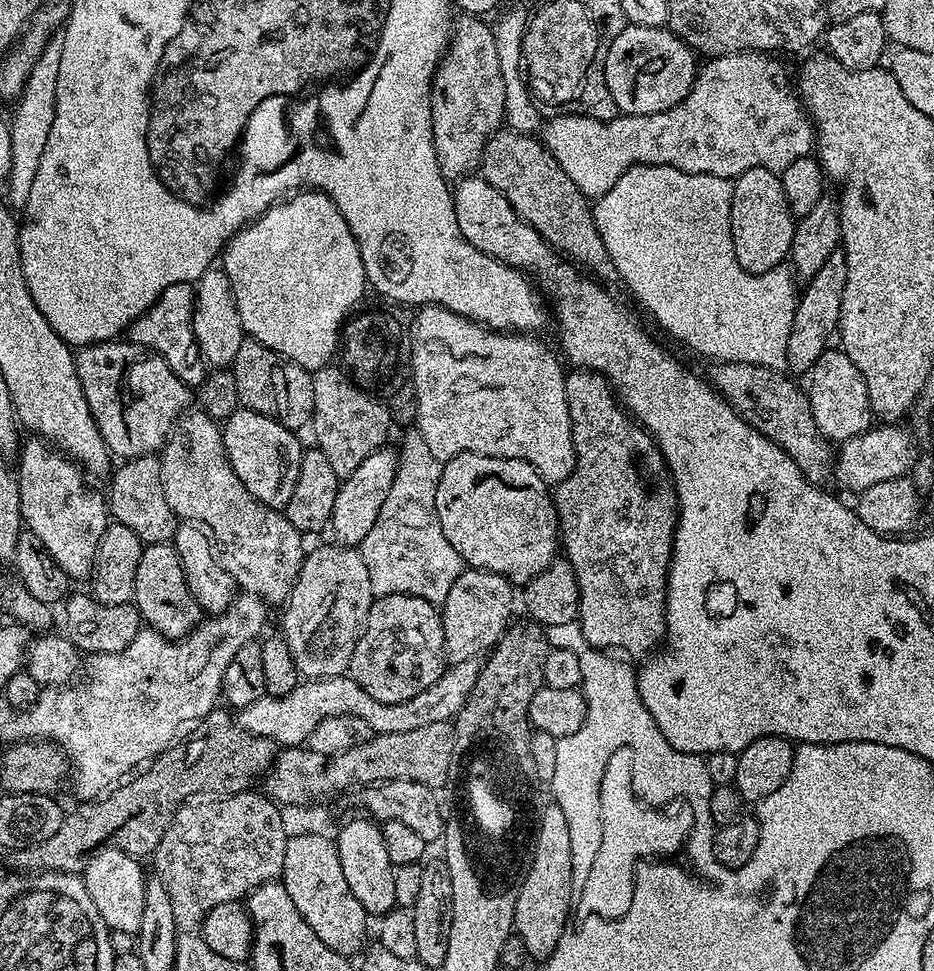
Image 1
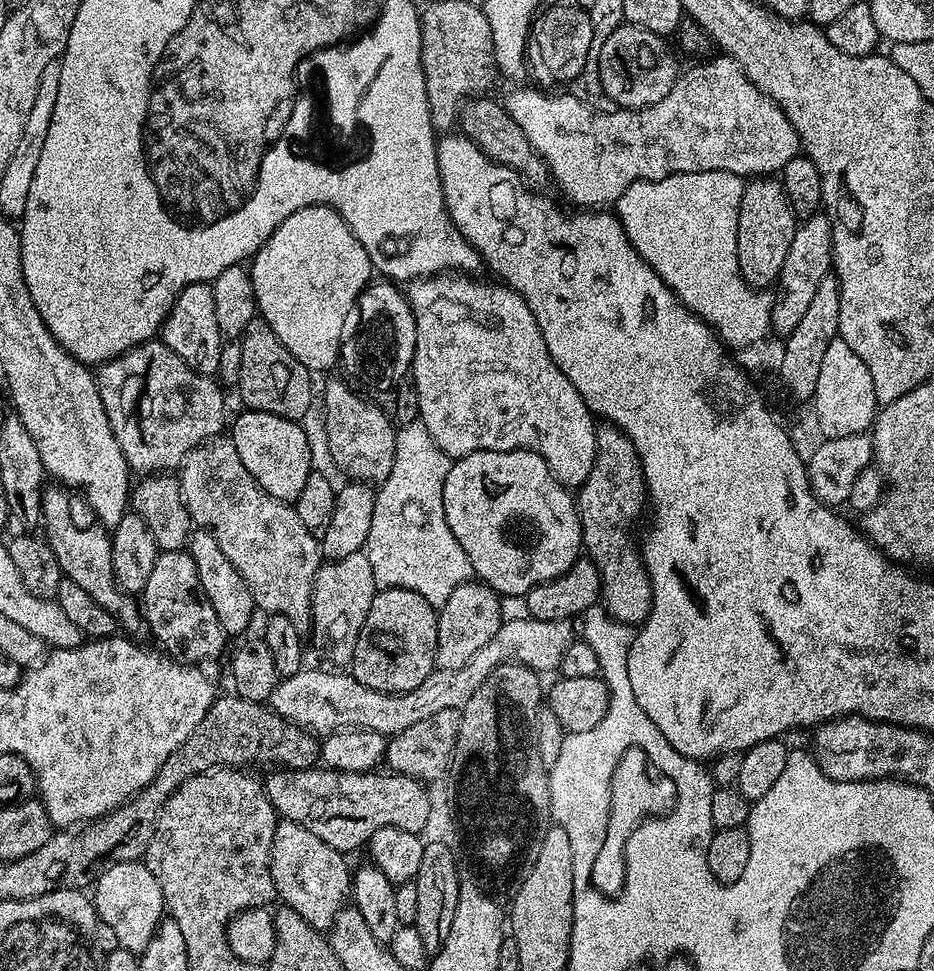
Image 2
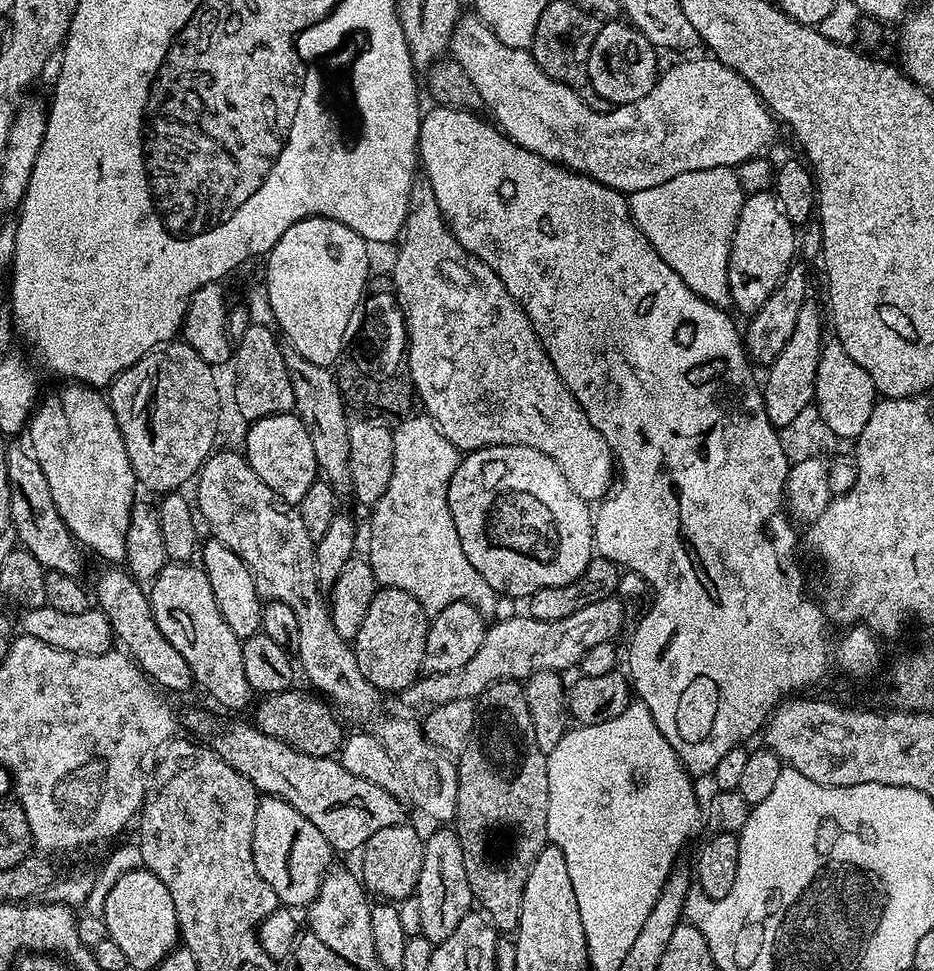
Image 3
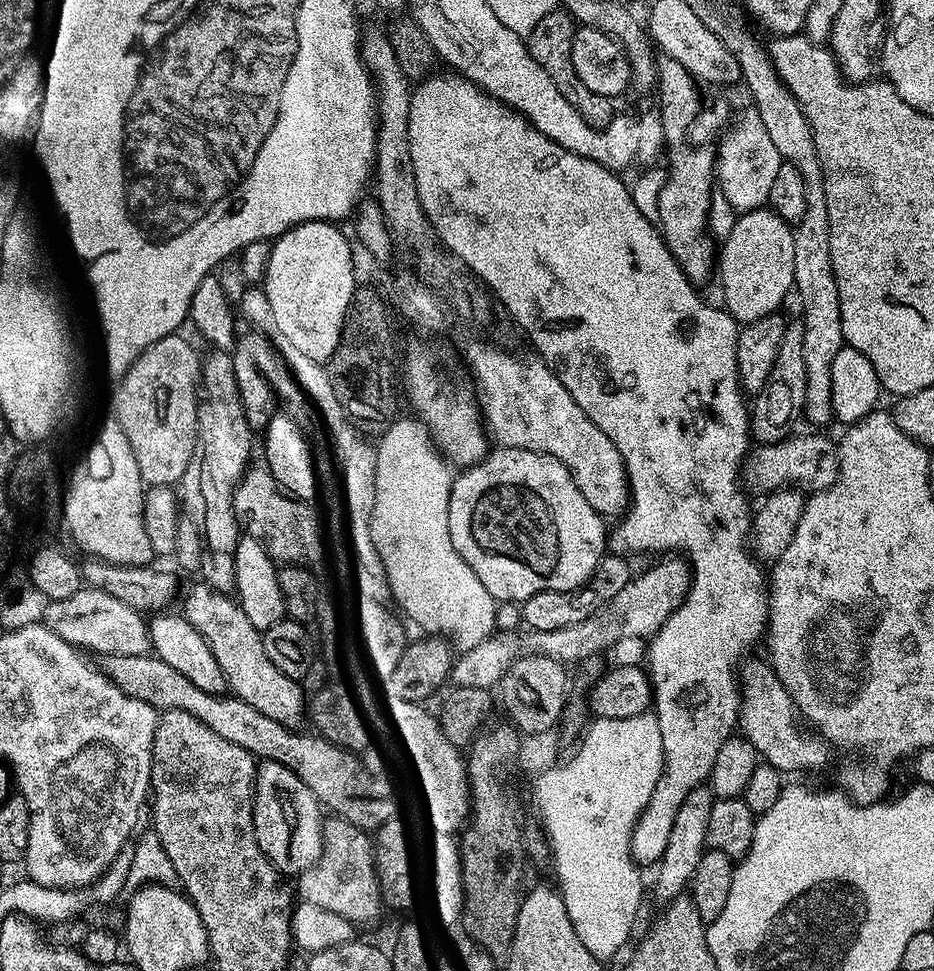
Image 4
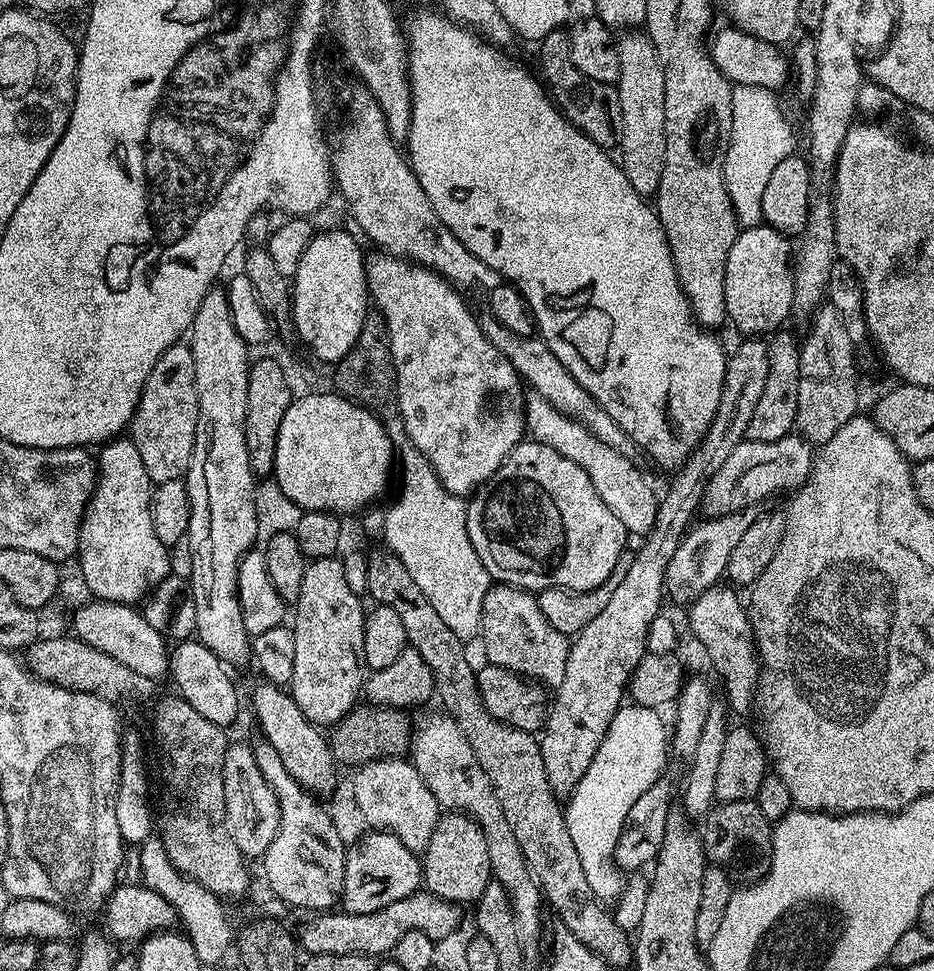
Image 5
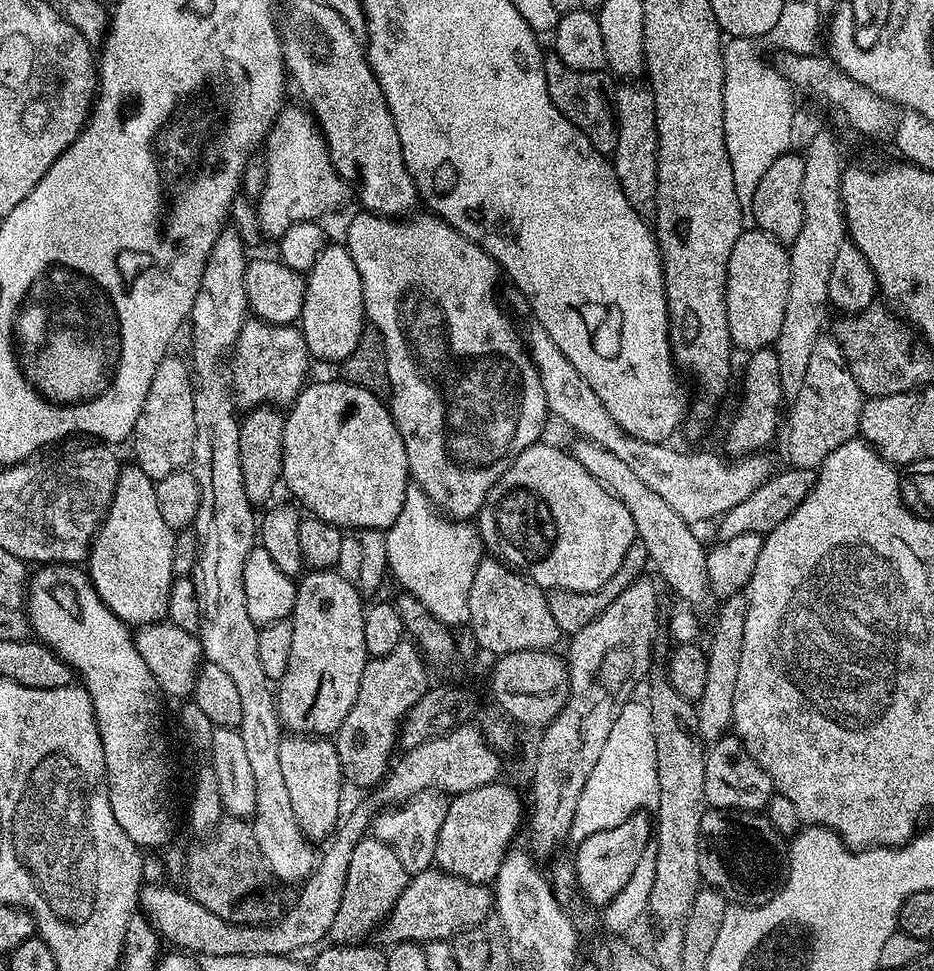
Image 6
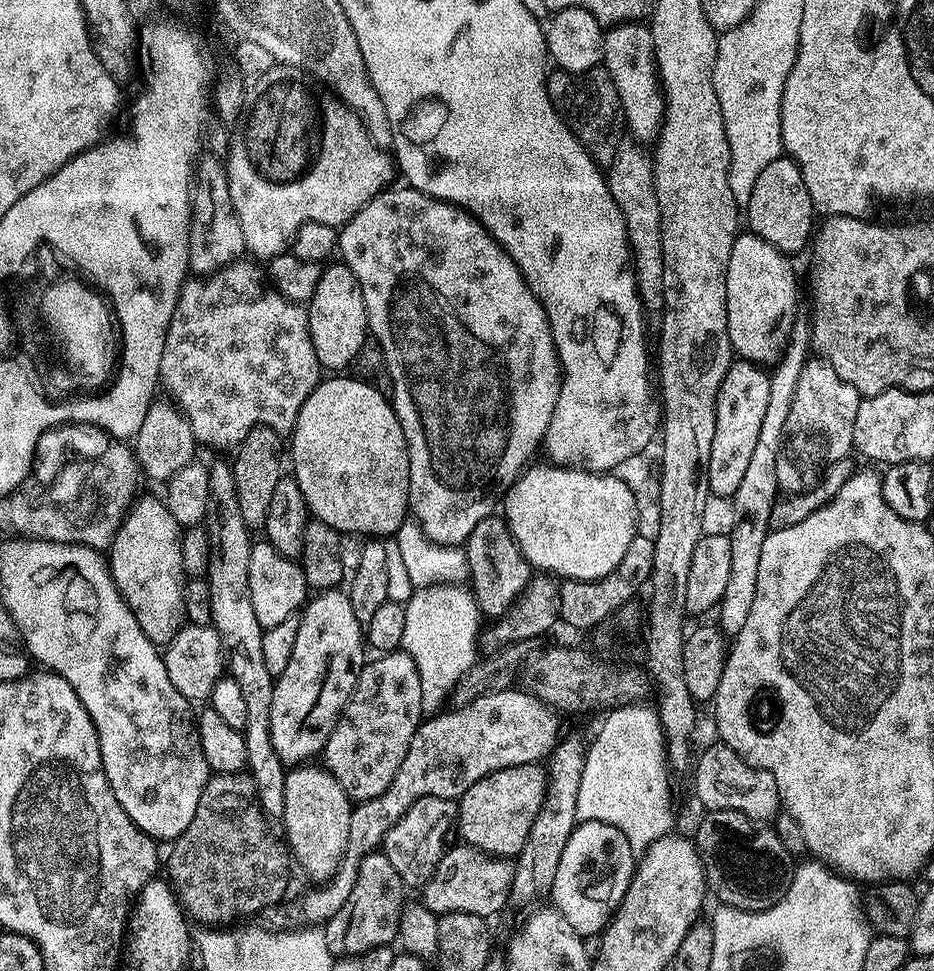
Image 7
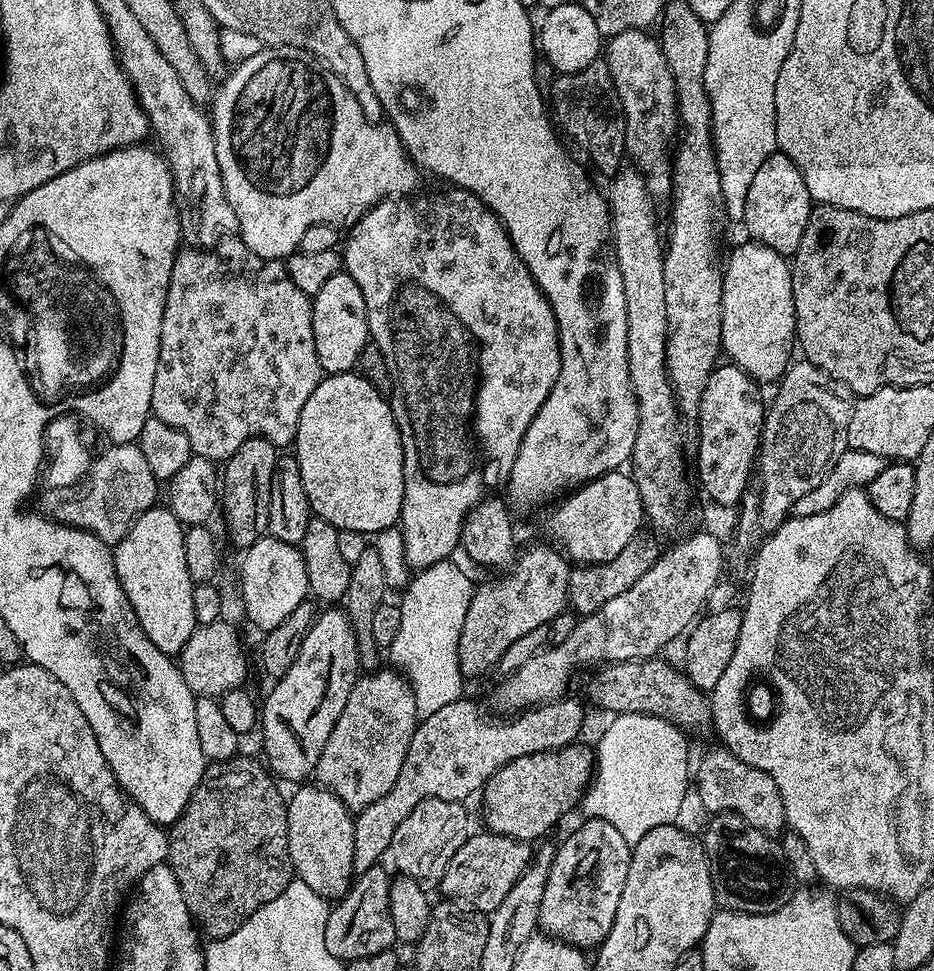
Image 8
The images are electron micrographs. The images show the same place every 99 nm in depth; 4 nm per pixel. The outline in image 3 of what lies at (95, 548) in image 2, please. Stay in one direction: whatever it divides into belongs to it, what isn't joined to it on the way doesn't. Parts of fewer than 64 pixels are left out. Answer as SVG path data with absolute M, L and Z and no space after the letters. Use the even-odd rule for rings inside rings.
M116 566L105 568L108 569L99 574L94 586L96 596L94 590L93 593L99 611L103 612L104 617L110 622L113 637L119 643L121 640L125 644L121 645L128 655L136 661L145 676L161 689L169 688L172 692L184 692L188 687L193 687L192 671L186 658L182 658L182 654L178 654L178 650L174 650L174 646L166 642L166 638L154 622L152 607L148 604L148 592L140 589L143 587L133 580L125 569L118 570L116 568L119 567Z

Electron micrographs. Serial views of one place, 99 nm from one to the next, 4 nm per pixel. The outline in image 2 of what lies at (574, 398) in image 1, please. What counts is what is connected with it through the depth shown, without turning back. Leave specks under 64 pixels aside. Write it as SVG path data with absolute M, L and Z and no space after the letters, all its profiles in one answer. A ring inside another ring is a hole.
M607 422L601 423L596 429L596 457L594 458L594 466L590 470L590 474L586 478L586 482L581 484L578 491L574 496L576 502L576 509L580 515L580 535L582 537L582 548L586 553L587 559L594 562L594 566L598 570L600 575L600 600L602 601L602 607L605 612L608 613L612 619L622 622L623 624L630 624L633 626L639 626L644 623L648 618L648 611L652 608L652 583L648 577L647 570L644 569L644 557L642 555L641 545L632 537L632 531L636 528L636 523L640 520L640 515L645 515L646 501L648 499L648 488L644 485L644 475L642 474L642 465L640 465L640 459L638 454L634 450L634 442L630 442L628 435L623 432L622 429L614 427L613 424Z

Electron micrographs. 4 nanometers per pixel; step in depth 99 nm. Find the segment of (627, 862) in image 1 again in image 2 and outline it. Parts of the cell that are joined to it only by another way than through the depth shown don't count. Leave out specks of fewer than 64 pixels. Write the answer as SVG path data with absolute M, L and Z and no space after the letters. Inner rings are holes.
M644 773L644 776L628 776L628 784L624 784L624 776L614 776L610 798L610 830L606 830L606 842L594 858L590 873L591 887L597 892L615 897L624 887L626 842L630 834L637 831L645 820L667 813L671 809L672 791L672 784L668 780L651 781L647 773Z

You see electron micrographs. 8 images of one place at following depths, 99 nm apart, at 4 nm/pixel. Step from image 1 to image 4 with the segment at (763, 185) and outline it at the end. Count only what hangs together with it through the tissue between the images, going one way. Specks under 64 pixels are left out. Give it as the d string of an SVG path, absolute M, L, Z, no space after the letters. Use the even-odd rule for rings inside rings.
M768 206L739 213L730 234L723 237L718 248L718 280L719 276L720 288L724 291L723 307L735 318L737 325L743 326L750 322L758 322L758 318L777 315L781 311L780 307L783 306L788 292L790 296L796 282L793 225L783 220Z

